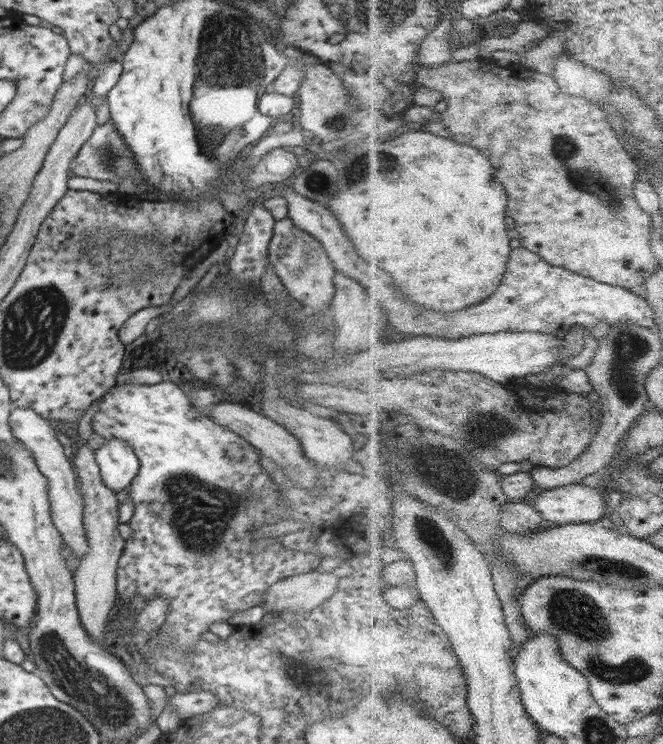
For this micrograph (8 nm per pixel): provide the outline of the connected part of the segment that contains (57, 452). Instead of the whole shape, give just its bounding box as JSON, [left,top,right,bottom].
[9,407,88,559]

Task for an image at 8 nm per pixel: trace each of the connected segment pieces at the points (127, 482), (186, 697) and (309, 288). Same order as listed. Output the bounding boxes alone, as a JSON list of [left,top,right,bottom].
[[94,438,139,493],[169,690,219,720],[267,216,334,311]]

